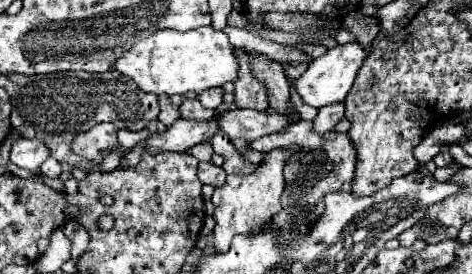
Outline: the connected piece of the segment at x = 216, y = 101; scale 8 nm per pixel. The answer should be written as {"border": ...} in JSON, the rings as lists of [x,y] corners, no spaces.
{"border":[[[221,87],[207,89],[207,91],[199,93],[197,99],[199,99],[199,103],[201,103],[203,107],[207,107],[207,109],[217,109],[217,107],[221,105],[221,101],[223,101],[223,89],[221,89]]]}

